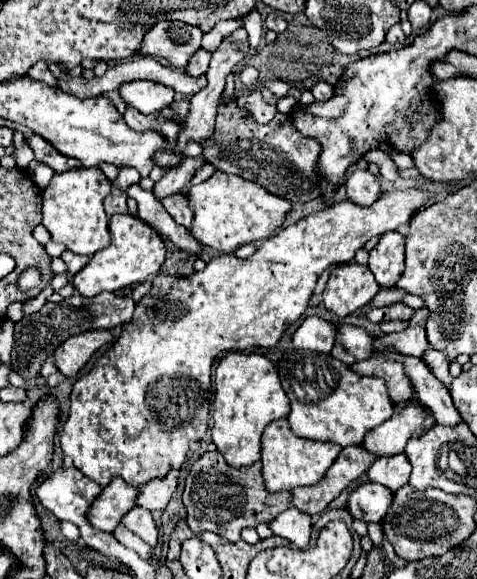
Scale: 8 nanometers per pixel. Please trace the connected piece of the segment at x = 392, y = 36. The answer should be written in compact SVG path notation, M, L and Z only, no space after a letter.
M400 23L392 25L392 29L388 29L388 33L386 33L386 41L392 43L392 45L402 45L402 43L406 41L406 35L404 35Z

